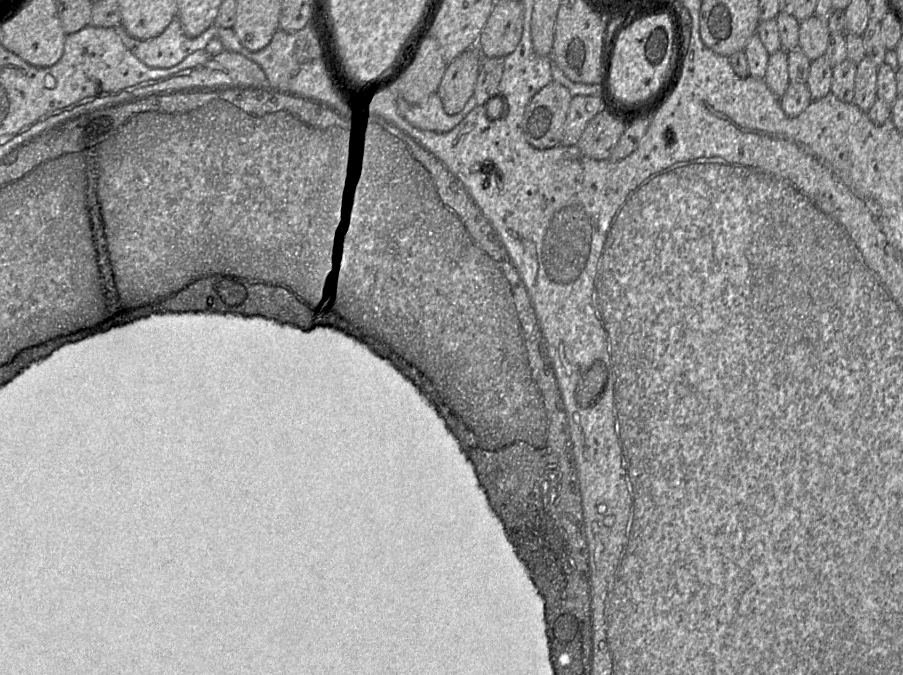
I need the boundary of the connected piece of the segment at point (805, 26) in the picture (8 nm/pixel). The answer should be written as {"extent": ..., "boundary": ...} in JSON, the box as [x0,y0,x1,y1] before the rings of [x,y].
{"extent":[799,14,830,61],"boundary":[[[814,14],[804,21],[800,22],[799,26],[799,46],[810,61],[813,61],[825,55],[830,31],[828,21],[822,21]]]}

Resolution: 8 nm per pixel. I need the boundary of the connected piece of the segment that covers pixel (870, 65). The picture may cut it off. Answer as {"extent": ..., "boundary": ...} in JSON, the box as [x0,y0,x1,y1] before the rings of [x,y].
{"extent":[853,55,878,112],"boundary":[[[867,55],[857,64],[853,103],[864,112],[868,112],[877,99],[878,67]]]}

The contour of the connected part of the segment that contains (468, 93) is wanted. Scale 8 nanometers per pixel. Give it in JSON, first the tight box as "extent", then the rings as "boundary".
{"extent":[437,43,481,115],"boundary":[[[477,43],[474,48],[467,49],[447,65],[438,87],[437,94],[441,99],[444,111],[448,115],[459,113],[464,108],[469,98],[474,94],[474,88],[480,67],[481,55],[477,49]]]}

